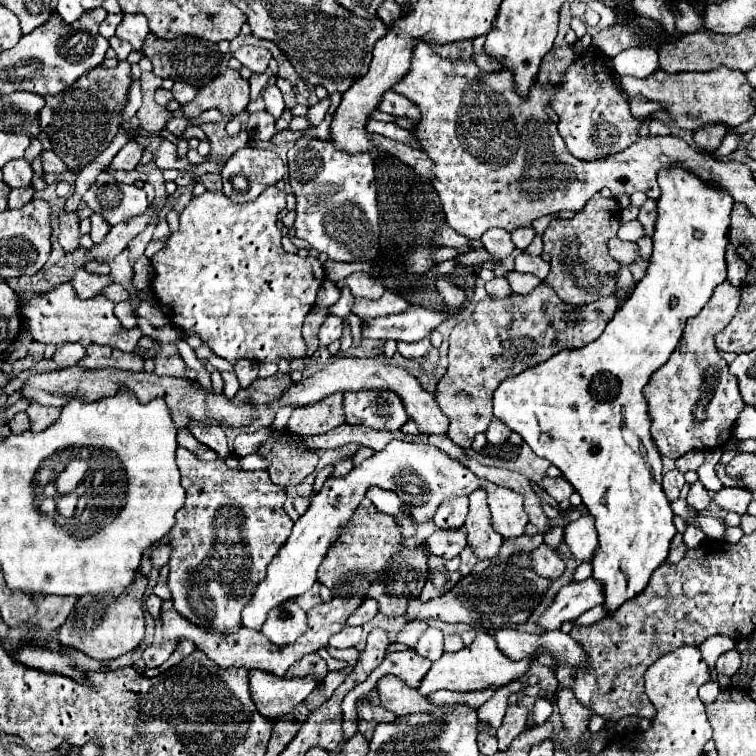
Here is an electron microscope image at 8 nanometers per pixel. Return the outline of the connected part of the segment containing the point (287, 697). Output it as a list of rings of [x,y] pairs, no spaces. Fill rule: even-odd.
[[[270,672],[248,674],[250,698],[258,712],[266,718],[276,718],[292,712],[316,688],[316,678],[276,678]]]

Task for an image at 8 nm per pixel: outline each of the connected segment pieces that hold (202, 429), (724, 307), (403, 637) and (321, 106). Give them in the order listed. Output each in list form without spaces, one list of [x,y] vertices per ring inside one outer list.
[[[190,424],[188,428],[192,432],[192,436],[206,444],[208,448],[212,448],[220,458],[228,456],[228,444],[226,444],[226,436],[222,432],[222,428],[218,428],[218,424]]]
[[[728,280],[716,286],[704,312],[686,322],[682,340],[672,352],[668,364],[660,366],[644,386],[644,396],[650,408],[648,414],[652,416],[652,436],[662,456],[676,460],[692,450],[722,448],[732,436],[732,428],[744,400],[740,396],[736,376],[730,374],[728,362],[714,346],[714,336],[730,324],[738,302],[740,288],[732,286]]]
[[[412,620],[412,622],[408,622],[408,624],[398,632],[396,642],[402,642],[402,644],[414,648],[416,642],[420,640],[420,636],[422,636],[426,630],[428,630],[428,624],[426,624],[424,620]]]
[[[326,96],[326,98],[324,98],[324,100],[320,100],[318,104],[310,106],[310,110],[306,112],[306,116],[308,116],[308,120],[314,120],[314,126],[316,126],[316,124],[320,124],[320,122],[322,122],[324,114],[328,112],[328,108],[330,108],[330,96]]]

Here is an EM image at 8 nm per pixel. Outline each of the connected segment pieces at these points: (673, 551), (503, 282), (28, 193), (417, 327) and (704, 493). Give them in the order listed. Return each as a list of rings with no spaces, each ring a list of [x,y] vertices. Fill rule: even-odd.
[[[676,534],[674,536],[674,540],[672,540],[672,548],[670,548],[670,554],[668,554],[668,562],[678,562],[684,554],[686,554],[686,544],[684,544],[684,540],[682,540],[682,534]]]
[[[500,276],[500,278],[492,278],[490,282],[486,282],[486,292],[490,296],[500,296],[502,298],[502,296],[508,296],[512,292],[512,288],[510,288],[506,276]]]
[[[14,188],[8,194],[8,208],[20,208],[32,200],[32,188]]]
[[[412,306],[400,314],[364,320],[362,336],[372,340],[392,338],[392,340],[416,342],[416,340],[422,340],[426,334],[430,334],[434,328],[438,328],[446,320],[446,316],[448,314],[444,310]]]
[[[700,480],[692,484],[690,494],[688,494],[688,498],[686,498],[686,500],[688,500],[688,504],[690,504],[690,506],[694,506],[698,512],[704,512],[704,510],[710,506],[710,502],[712,502],[712,498],[710,498],[708,490],[702,486],[702,482],[700,482]]]

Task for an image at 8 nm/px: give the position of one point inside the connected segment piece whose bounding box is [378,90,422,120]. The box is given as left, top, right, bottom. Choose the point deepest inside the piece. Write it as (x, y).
(393, 103)

